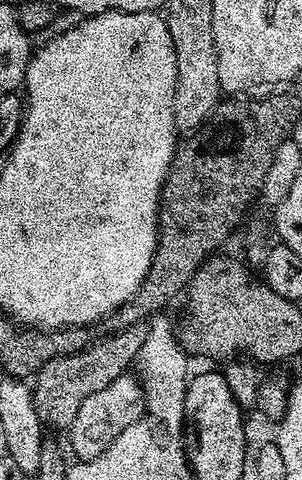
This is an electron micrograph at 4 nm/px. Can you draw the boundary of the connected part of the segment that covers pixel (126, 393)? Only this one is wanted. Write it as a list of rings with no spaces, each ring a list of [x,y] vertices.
[[[129,373],[111,381],[111,385],[104,389],[99,389],[99,393],[91,393],[91,397],[87,397],[83,405],[79,405],[79,413],[75,413],[75,421],[71,421],[67,429],[69,447],[74,455],[72,458],[86,463],[99,457],[99,453],[103,453],[103,449],[107,449],[107,445],[111,445],[115,437],[119,437],[123,429],[127,429],[127,425],[135,425],[135,421],[142,419],[146,411],[145,388]]]

